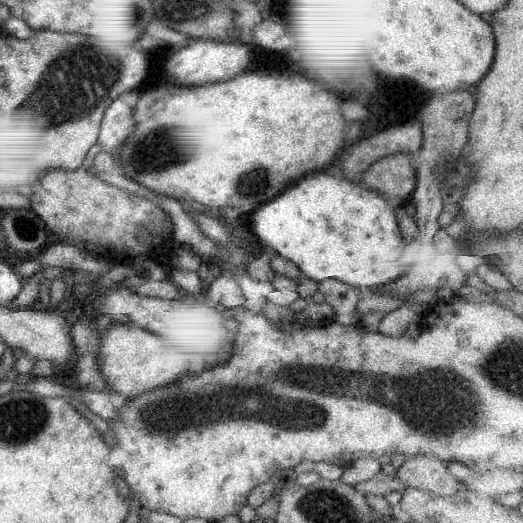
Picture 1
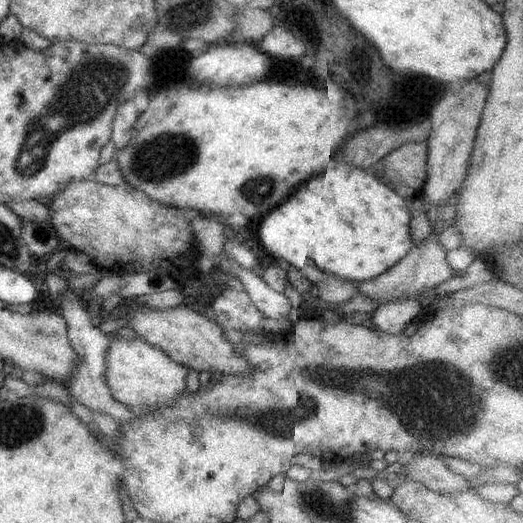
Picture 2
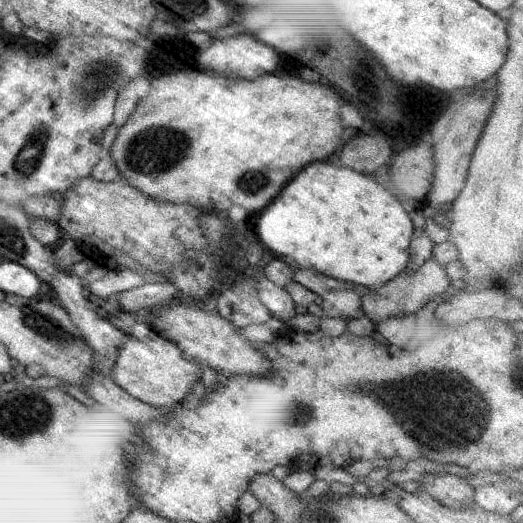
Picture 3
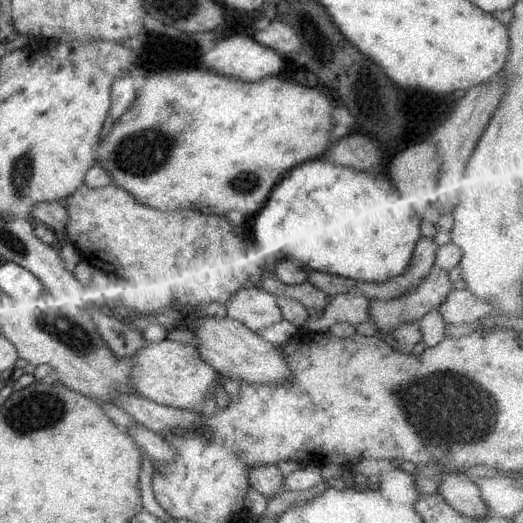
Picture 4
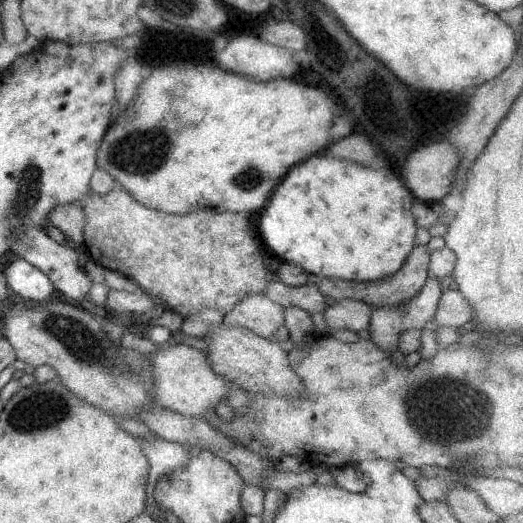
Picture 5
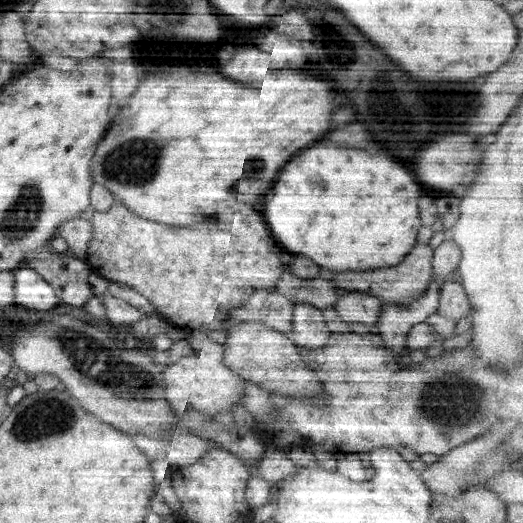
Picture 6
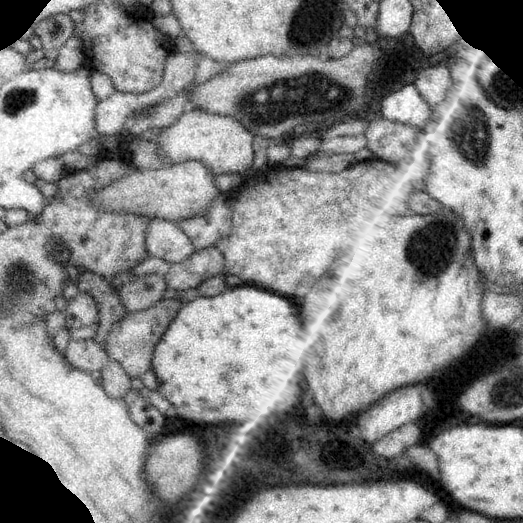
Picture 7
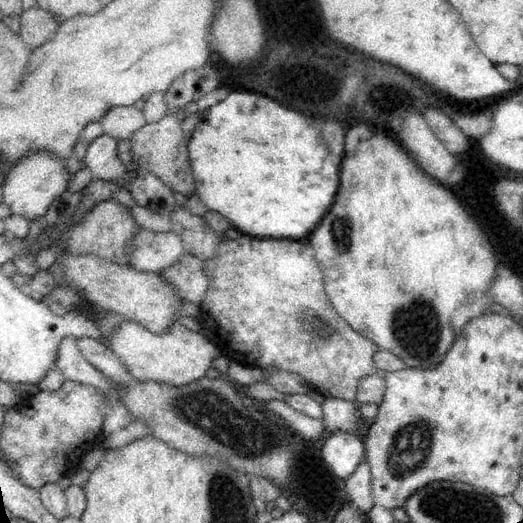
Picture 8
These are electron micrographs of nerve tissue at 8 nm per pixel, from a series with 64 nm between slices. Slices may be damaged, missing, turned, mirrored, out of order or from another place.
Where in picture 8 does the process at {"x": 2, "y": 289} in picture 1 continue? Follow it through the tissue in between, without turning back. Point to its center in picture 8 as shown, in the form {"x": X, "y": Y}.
{"x": 342, "y": 452}

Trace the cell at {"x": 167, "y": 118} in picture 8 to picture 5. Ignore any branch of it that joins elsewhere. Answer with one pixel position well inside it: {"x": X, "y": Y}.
{"x": 403, "y": 286}

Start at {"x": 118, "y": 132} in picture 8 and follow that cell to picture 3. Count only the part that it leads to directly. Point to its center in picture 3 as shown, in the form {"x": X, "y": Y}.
{"x": 462, "y": 308}

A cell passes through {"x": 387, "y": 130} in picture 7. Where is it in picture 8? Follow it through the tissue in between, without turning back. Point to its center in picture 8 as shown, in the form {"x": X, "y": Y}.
{"x": 338, "y": 414}

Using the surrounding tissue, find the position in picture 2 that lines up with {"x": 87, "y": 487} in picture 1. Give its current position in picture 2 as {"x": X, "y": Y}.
{"x": 77, "y": 496}

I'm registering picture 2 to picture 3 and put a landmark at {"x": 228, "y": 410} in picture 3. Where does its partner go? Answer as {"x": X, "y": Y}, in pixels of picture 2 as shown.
{"x": 228, "y": 418}

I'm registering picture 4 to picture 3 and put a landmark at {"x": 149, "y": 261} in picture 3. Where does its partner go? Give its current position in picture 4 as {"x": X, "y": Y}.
{"x": 144, "y": 263}

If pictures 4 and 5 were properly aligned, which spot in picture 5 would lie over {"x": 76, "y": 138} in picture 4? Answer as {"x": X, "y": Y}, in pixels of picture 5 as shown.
{"x": 81, "y": 137}

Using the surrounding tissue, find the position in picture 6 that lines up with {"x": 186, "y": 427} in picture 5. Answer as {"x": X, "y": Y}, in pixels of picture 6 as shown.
{"x": 189, "y": 417}

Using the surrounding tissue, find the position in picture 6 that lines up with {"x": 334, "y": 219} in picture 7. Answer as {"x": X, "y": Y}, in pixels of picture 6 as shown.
{"x": 171, "y": 256}

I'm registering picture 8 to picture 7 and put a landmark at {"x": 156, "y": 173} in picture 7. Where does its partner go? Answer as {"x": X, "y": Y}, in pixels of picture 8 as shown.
{"x": 132, "y": 316}

